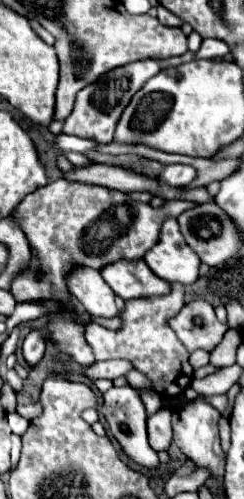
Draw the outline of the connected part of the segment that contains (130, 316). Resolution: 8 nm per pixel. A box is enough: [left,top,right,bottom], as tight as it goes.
[85,285,193,399]

